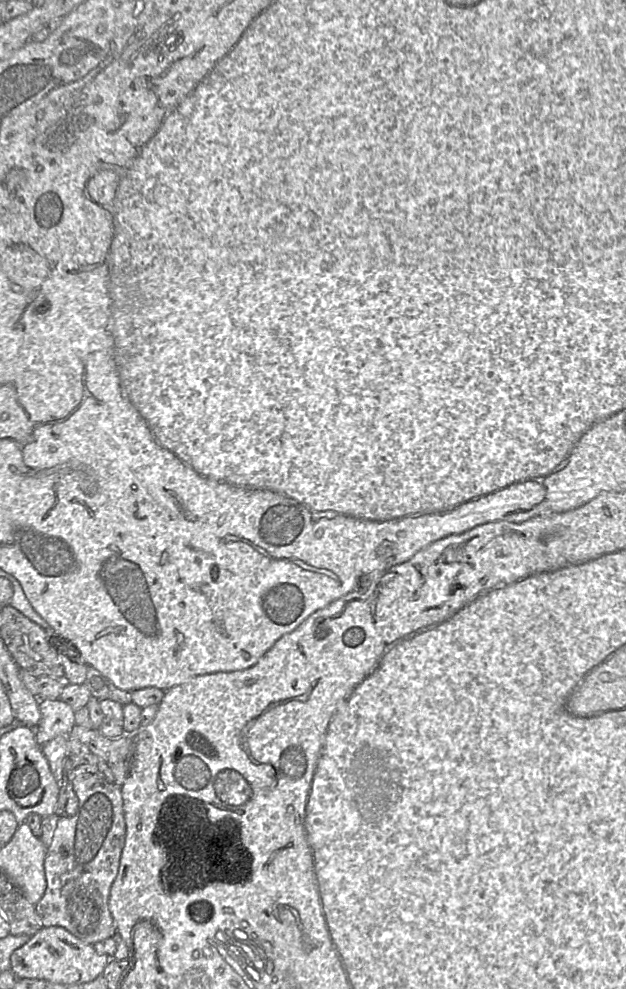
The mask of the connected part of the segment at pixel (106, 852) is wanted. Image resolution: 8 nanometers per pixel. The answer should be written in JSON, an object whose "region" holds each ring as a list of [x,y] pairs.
{"region":[[[93,766],[72,770],[72,785],[78,798],[78,810],[72,817],[59,816],[51,845],[44,862],[47,887],[35,911],[43,927],[58,926],[66,929],[83,942],[93,945],[117,933],[116,924],[109,910],[109,896],[117,876],[126,837],[121,786],[108,784]]]}

